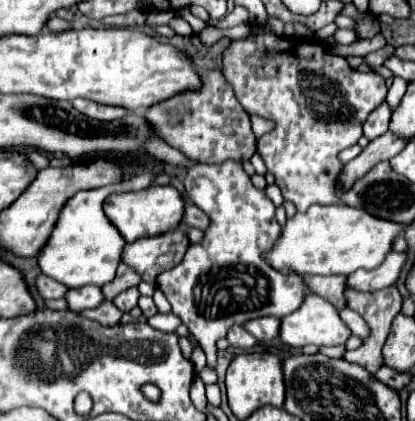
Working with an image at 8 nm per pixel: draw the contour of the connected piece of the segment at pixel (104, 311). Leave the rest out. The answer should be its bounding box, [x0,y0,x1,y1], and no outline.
[80,301,122,327]

